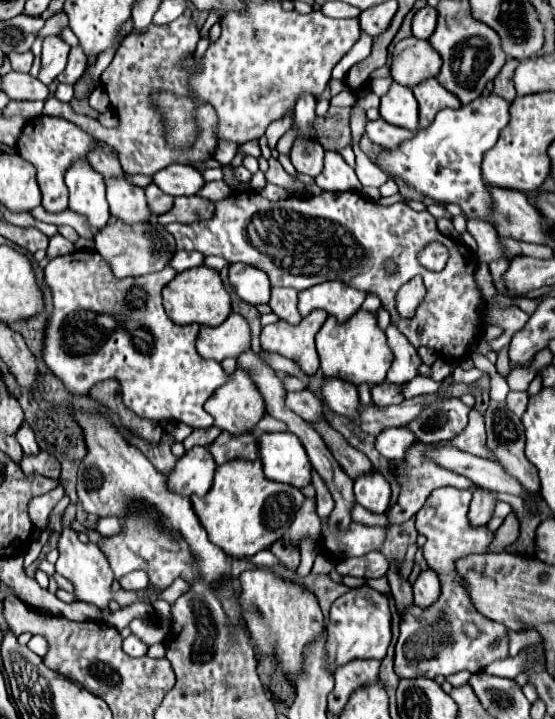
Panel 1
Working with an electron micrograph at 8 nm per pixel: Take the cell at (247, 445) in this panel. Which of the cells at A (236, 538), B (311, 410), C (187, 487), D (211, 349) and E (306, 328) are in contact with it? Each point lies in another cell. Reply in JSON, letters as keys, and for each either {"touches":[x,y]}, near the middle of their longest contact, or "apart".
{"A":{"touches":[238,458]},"B":"apart","C":{"touches":[212,457]},"D":"apart","E":"apart"}

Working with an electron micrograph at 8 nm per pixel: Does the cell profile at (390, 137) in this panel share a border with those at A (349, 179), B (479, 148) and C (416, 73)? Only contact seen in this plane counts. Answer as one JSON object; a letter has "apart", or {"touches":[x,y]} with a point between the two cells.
{"A":"apart","B":{"touches":[400,142]},"C":"apart"}

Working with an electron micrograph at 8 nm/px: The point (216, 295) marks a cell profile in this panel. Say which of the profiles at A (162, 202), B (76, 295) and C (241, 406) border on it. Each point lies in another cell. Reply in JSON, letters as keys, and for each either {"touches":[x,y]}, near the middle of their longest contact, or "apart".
{"A":"apart","B":{"touches":[167,313]},"C":"apart"}

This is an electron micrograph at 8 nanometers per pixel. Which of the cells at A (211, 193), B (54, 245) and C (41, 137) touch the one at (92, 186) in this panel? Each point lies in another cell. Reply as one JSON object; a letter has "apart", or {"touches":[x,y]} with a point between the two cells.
{"A":"apart","B":"apart","C":{"touches":[64,179]}}

